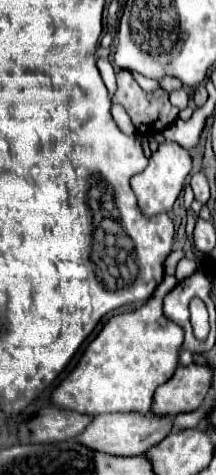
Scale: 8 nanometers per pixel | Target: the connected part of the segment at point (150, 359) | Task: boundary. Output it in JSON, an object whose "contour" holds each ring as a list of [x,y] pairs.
{"contour":[[[165,275],[151,299],[129,313],[113,315],[97,337],[87,345],[75,369],[53,389],[51,403],[83,415],[101,413],[149,413],[155,389],[177,369],[183,329],[163,315],[163,297],[177,285],[173,275]]]}

